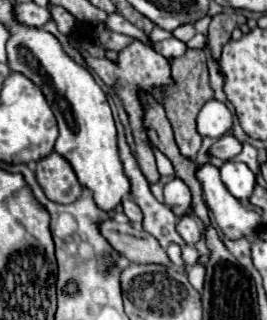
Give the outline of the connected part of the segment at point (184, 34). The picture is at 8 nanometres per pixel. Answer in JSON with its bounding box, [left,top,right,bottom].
[172,23,196,41]

